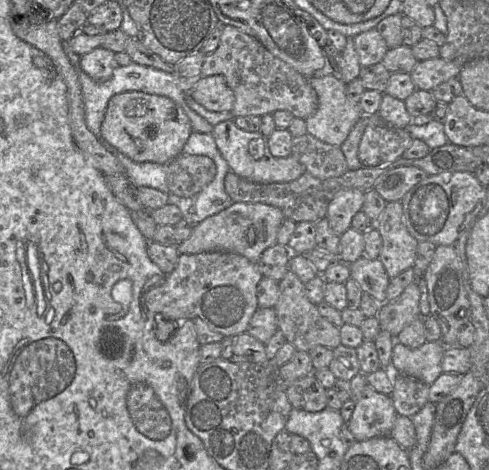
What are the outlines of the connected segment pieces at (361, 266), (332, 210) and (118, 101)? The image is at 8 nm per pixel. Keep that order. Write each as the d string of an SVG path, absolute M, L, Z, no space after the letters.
M365 255L349 264L350 276L363 293L370 295L379 304L387 301L386 292L390 278L379 259L369 259Z
M359 189L341 190L331 200L325 218L336 234L342 235L351 227L352 218L362 210L365 192Z
M127 91L110 98L100 135L103 140L135 162L168 164L182 153L192 132L188 116L170 98L141 91Z

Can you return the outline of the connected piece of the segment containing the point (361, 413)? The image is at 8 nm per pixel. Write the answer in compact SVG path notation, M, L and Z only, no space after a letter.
M366 385L347 425L356 441L386 437L390 436L397 415L390 395Z

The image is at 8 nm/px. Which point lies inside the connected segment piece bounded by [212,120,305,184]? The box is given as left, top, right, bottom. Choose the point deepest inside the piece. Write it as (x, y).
(248, 155)

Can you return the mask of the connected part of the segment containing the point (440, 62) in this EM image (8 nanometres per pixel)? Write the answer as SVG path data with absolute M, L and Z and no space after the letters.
M441 57L420 60L410 72L410 76L416 89L431 91L437 85L458 77L462 65Z

